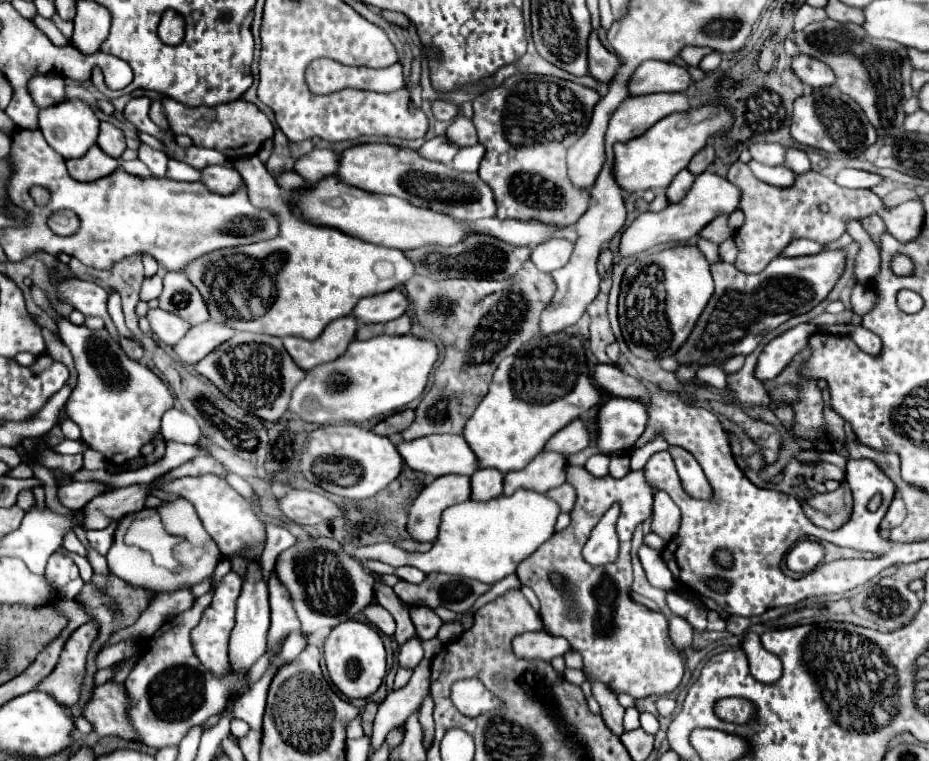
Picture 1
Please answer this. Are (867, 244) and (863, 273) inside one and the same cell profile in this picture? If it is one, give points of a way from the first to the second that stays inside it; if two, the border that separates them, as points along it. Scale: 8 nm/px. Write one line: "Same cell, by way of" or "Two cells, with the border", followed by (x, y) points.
Same cell, by way of (869, 259)

